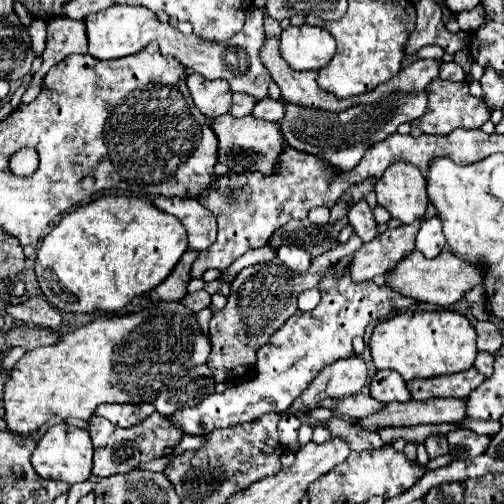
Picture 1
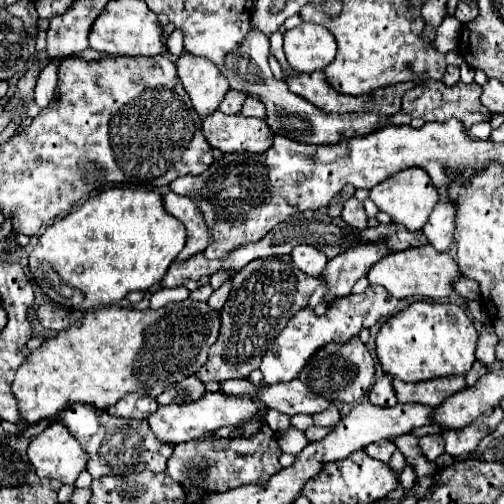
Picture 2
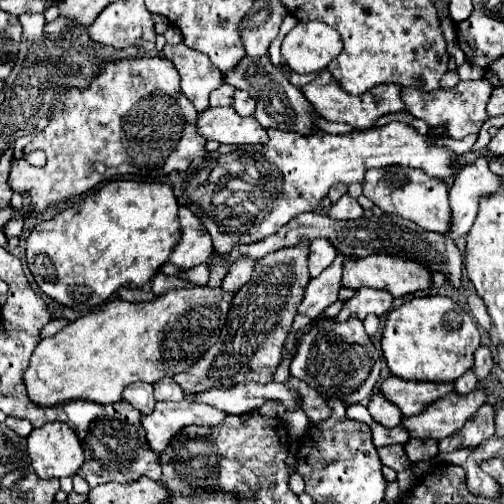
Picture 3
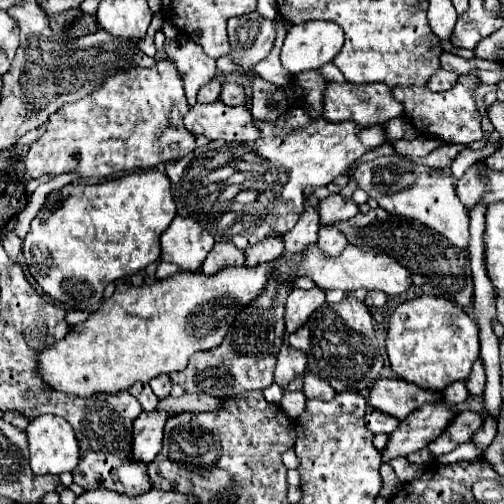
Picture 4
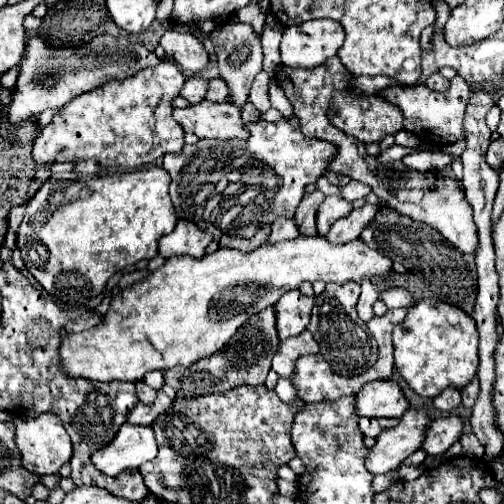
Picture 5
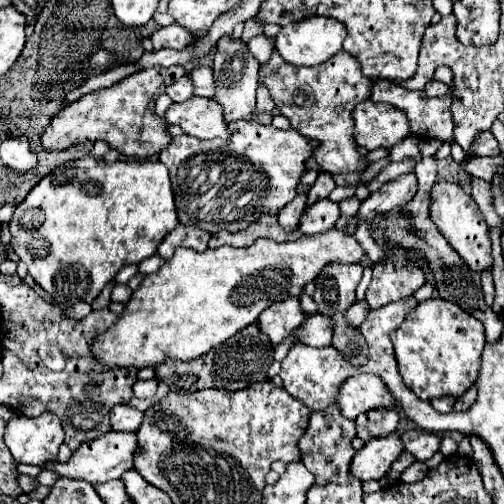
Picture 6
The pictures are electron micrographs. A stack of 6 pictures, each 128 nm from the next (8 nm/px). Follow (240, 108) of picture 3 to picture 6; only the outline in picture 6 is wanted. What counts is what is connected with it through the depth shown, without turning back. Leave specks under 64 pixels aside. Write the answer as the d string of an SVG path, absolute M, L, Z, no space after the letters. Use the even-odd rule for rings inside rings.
M198 66L188 76L194 84L194 94L196 96L206 96L206 98L212 96L214 80L212 80L212 68L210 66Z

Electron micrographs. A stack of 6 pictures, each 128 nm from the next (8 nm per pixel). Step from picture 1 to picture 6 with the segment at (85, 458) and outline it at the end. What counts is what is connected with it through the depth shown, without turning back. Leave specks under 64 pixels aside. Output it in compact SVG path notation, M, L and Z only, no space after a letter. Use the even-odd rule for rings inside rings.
M44 412L38 418L14 414L4 434L4 442L16 462L36 464L40 468L44 462L56 460L62 440L62 424L52 412Z

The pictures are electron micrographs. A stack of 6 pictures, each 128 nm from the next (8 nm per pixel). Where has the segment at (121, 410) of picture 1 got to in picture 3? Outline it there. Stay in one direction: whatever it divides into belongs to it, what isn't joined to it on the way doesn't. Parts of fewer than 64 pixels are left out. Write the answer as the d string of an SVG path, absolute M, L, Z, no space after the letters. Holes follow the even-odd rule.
M144 382L130 384L130 386L124 390L122 400L134 404L134 408L138 408L142 414L152 412L154 402L156 402L156 400L154 400L154 394L152 394L152 384L144 384Z

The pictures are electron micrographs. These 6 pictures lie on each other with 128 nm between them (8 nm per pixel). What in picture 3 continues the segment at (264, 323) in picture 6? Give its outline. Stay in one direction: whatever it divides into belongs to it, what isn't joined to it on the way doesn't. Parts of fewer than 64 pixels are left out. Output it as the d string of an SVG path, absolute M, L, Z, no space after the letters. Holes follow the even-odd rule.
M338 256L320 276L312 278L304 288L304 298L298 304L298 314L308 318L318 318L332 302L338 300L340 290L340 272L342 272L344 256Z

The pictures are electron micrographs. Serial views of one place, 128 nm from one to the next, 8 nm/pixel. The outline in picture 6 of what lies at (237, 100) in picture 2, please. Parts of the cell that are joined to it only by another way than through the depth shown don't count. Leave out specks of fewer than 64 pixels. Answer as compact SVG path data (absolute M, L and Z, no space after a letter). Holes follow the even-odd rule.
M182 76L180 80L176 80L174 84L170 84L170 86L166 88L166 94L168 94L174 102L182 102L182 100L188 100L188 98L194 94L194 88L192 88L192 82L190 82L186 76Z

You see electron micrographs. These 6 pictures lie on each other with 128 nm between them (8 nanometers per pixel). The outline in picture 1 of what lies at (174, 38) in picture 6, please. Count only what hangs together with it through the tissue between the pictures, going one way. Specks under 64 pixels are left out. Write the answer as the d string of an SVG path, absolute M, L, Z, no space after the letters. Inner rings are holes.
M192 72L192 74L188 74L186 84L188 84L188 90L194 98L196 108L206 118L212 120L212 118L228 112L232 90L226 80L206 80L204 76Z

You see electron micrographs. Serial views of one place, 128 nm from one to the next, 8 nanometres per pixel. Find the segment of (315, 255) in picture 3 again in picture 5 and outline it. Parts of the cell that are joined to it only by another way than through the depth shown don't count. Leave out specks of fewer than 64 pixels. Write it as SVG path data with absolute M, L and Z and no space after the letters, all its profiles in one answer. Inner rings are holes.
M366 202L362 208L354 208L348 216L344 216L342 220L338 220L336 224L332 224L330 232L326 234L328 240L332 240L332 244L344 244L350 240L356 240L360 236L360 232L368 226L368 222L372 222L372 218L376 216L378 210L386 208L386 202L378 202L378 204L370 204Z

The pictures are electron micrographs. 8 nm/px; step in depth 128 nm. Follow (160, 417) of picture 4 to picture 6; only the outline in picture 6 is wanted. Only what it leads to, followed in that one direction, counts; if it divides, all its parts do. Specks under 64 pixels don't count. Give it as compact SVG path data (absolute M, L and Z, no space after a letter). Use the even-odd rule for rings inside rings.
M112 430L112 432L106 432L104 436L100 436L96 440L80 444L80 448L72 452L72 456L66 464L54 460L54 462L48 462L44 468L56 472L62 478L86 480L86 482L96 486L96 484L106 484L110 480L116 480L122 476L122 472L132 468L134 466L134 460L132 460L134 450L136 450L136 436L132 432L114 432Z

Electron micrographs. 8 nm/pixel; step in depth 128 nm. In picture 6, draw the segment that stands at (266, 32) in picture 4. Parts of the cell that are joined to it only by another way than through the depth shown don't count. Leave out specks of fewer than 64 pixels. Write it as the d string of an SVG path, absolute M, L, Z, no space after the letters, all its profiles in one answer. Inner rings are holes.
M222 36L216 44L214 54L214 84L216 92L212 96L224 108L224 120L250 120L256 104L256 88L258 88L258 60L248 52L248 46L242 40L234 40L230 36Z

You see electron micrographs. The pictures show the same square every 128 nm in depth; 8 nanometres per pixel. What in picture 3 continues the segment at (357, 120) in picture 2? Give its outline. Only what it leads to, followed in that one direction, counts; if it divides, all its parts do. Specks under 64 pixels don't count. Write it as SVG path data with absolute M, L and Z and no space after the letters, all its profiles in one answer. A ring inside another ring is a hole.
M244 56L238 62L236 70L230 70L228 74L224 74L224 82L240 90L252 90L252 98L256 100L254 118L264 128L280 128L280 130L294 130L294 132L306 134L314 126L314 120L312 120L314 108L308 104L308 100L296 86L292 86L278 70L274 70L268 56L264 56L262 60L248 60Z

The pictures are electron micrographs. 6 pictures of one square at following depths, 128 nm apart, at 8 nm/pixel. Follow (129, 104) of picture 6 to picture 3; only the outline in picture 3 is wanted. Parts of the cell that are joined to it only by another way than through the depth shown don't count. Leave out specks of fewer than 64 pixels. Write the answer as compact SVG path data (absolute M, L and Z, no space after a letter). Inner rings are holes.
M132 58L118 60L104 68L104 72L86 90L70 88L64 96L56 96L54 110L48 126L24 148L24 154L32 150L46 152L46 164L36 168L24 160L14 160L10 170L10 186L16 192L30 192L34 202L34 214L38 216L50 204L68 200L70 196L84 194L96 188L104 180L116 176L134 176L138 180L158 180L172 170L186 170L190 162L204 156L204 138L196 132L196 108L180 92L180 76L176 66L166 58Z

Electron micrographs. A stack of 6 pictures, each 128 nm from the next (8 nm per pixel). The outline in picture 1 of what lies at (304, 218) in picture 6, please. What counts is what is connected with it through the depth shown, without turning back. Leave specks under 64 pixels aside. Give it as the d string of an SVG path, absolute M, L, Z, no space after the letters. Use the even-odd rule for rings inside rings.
M360 200L356 202L350 212L348 212L348 220L354 228L354 232L366 242L366 240L372 240L378 232L376 232L376 222L372 218L372 210L370 206L366 204L366 200Z

